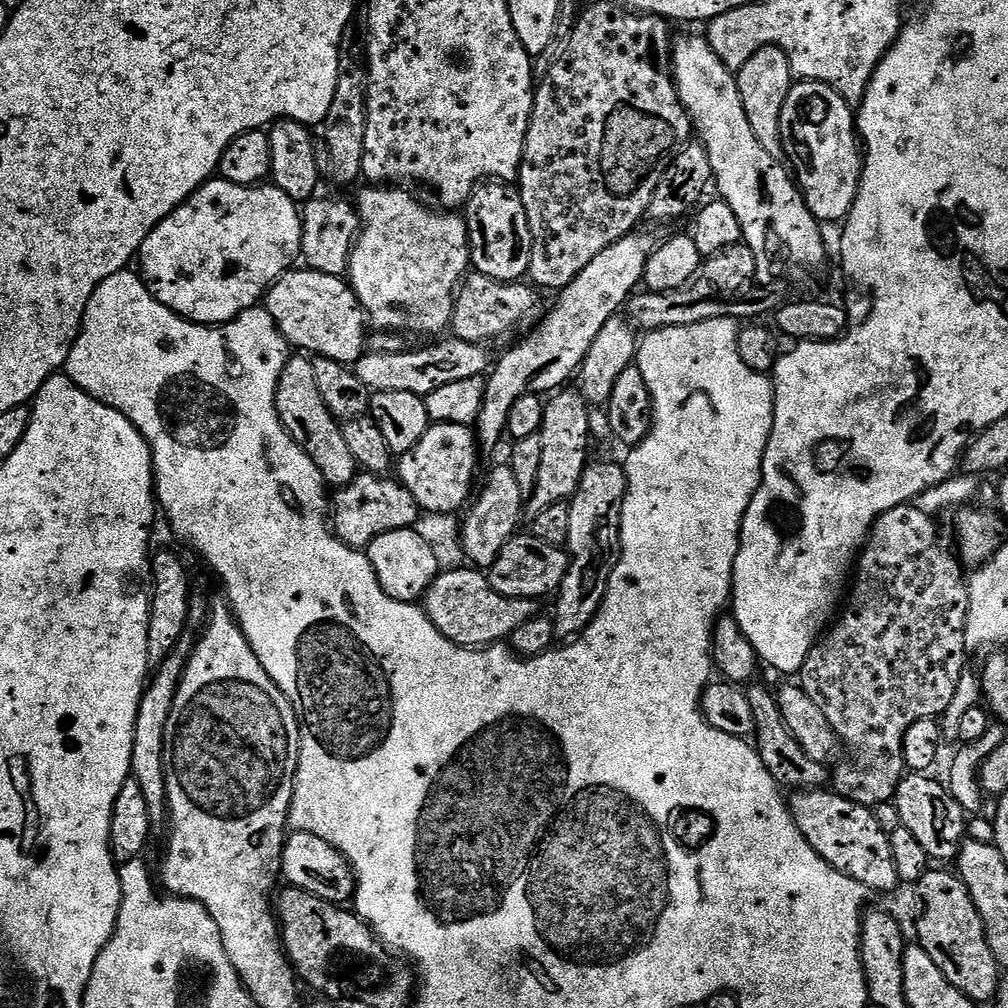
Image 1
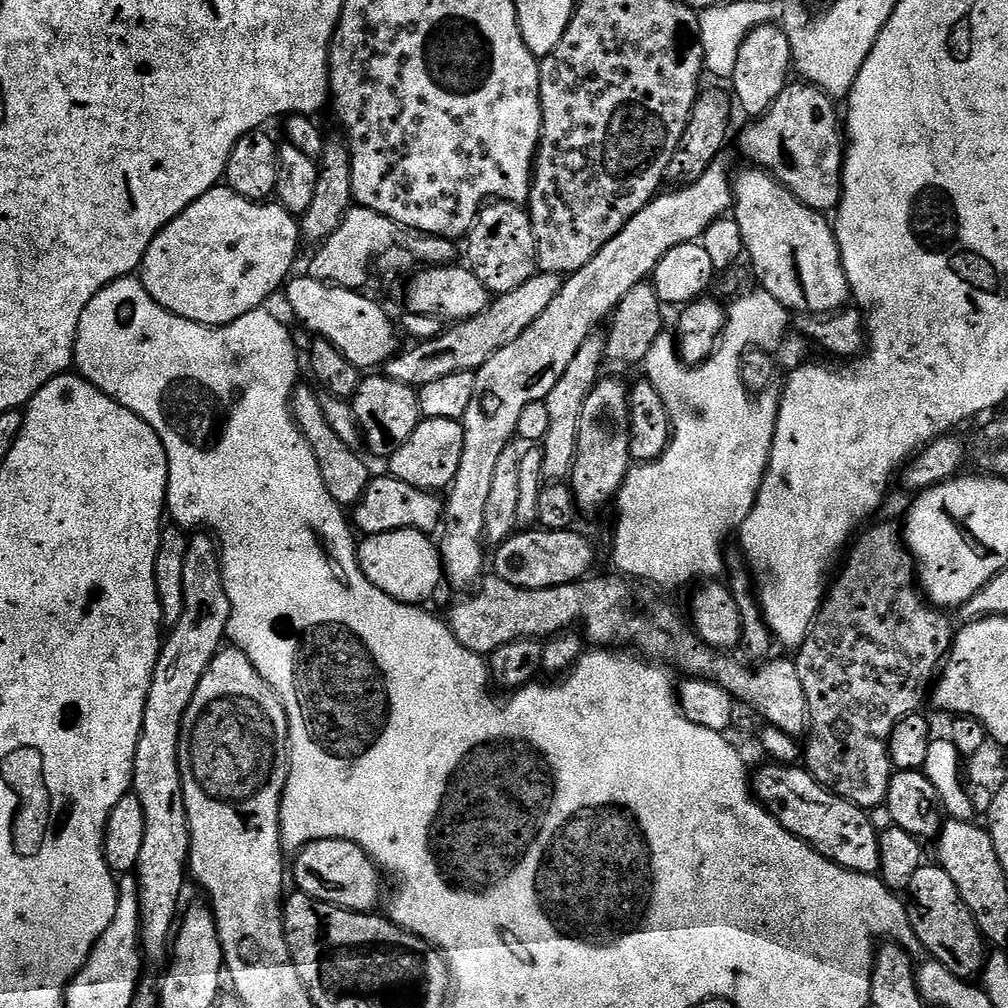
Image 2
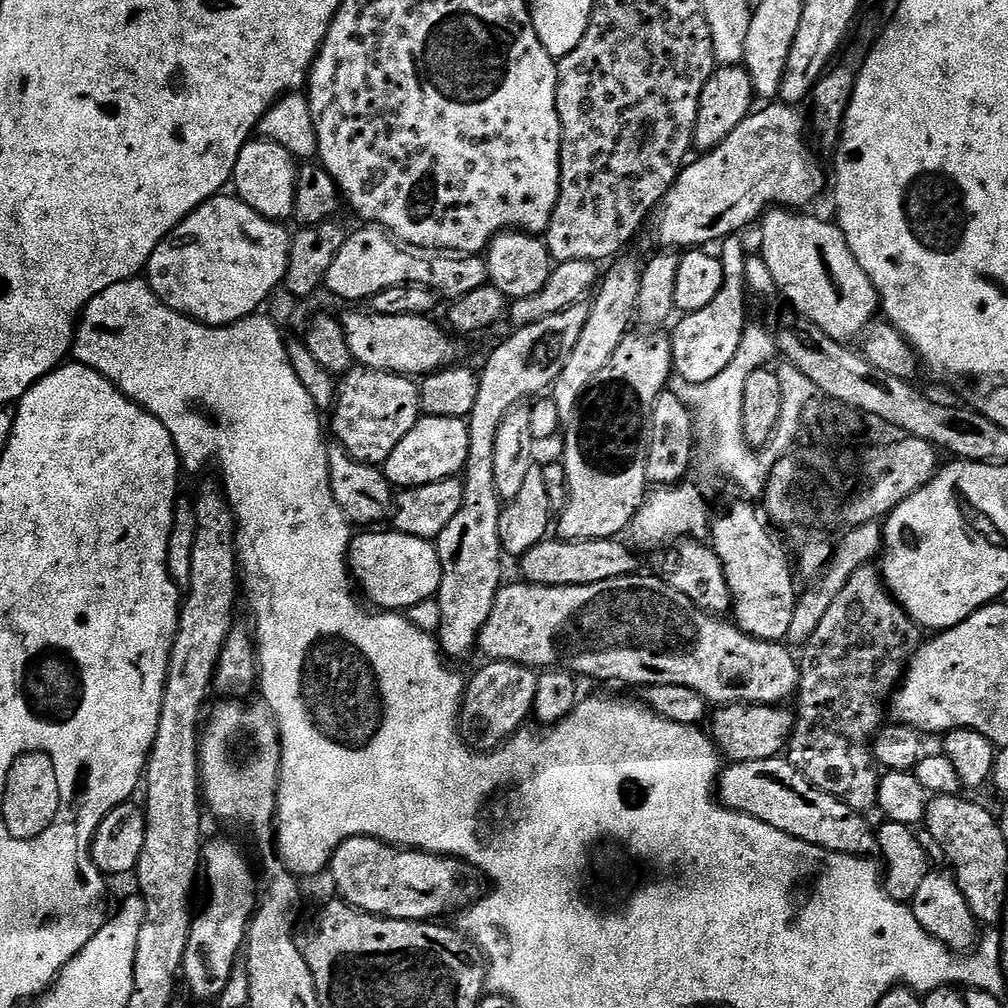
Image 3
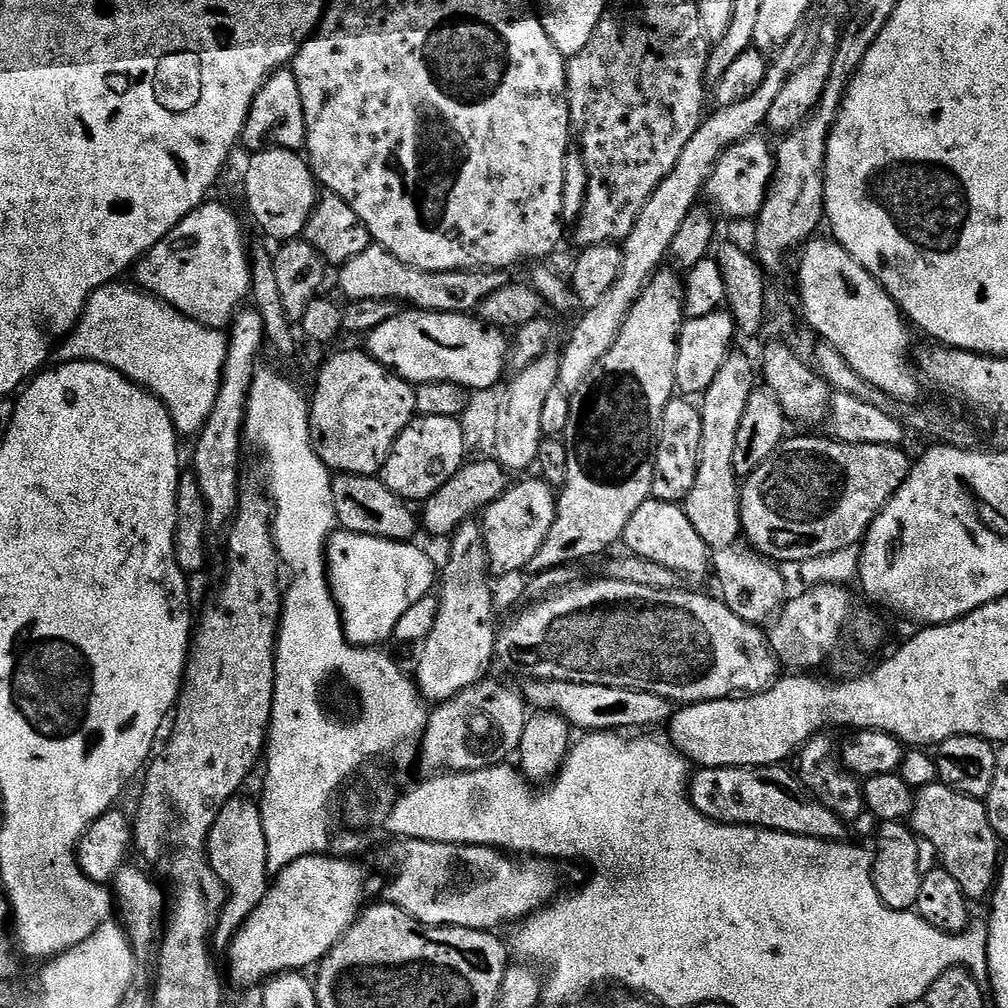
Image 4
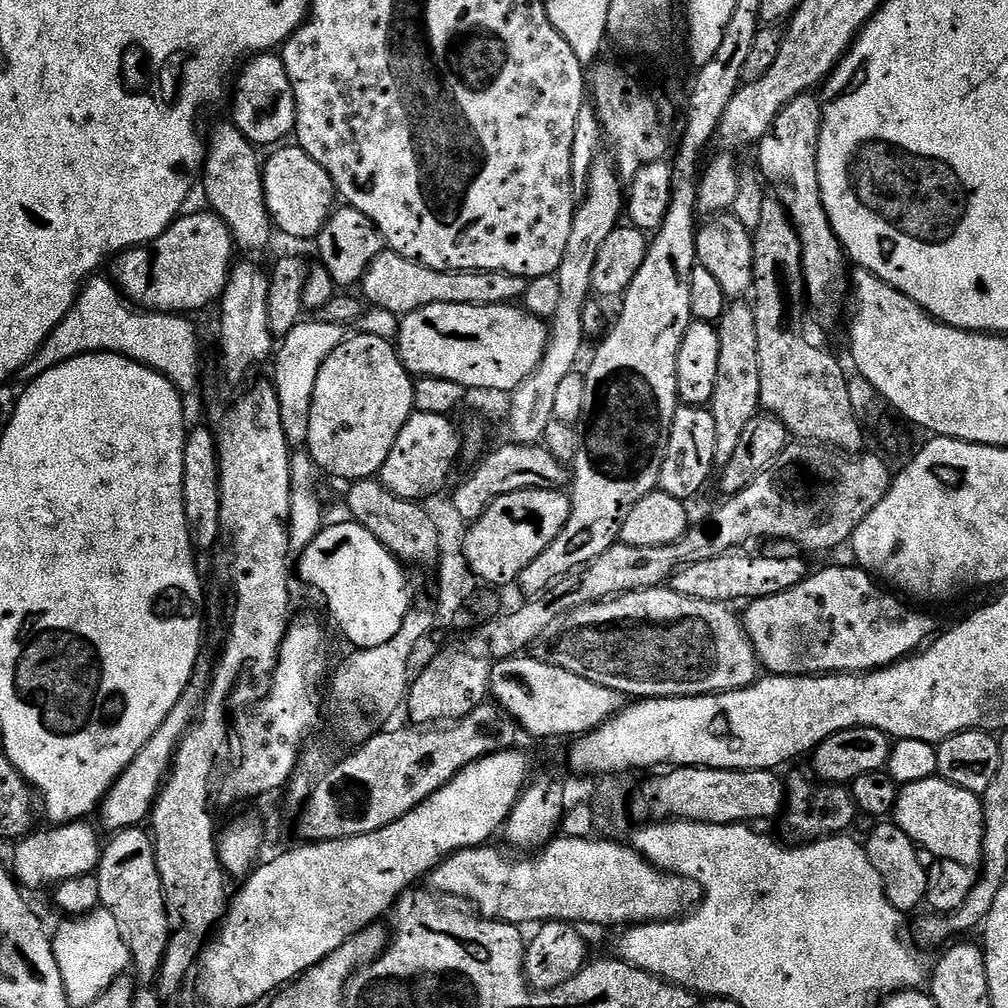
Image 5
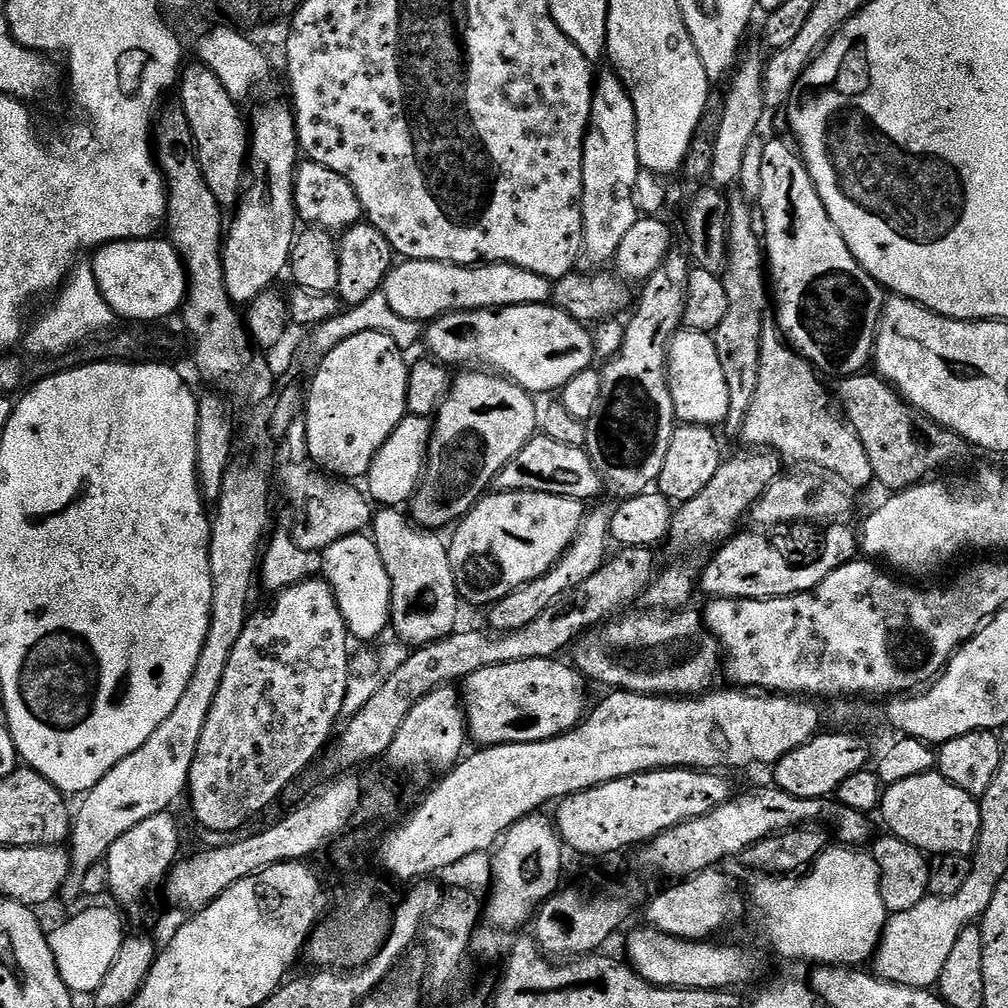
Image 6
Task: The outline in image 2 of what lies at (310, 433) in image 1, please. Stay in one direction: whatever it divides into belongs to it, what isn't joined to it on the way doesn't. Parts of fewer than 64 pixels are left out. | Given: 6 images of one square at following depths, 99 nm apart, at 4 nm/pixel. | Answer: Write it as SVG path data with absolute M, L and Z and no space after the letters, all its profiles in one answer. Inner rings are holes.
M304 386L297 387L292 394L292 417L300 427L300 433L308 439L308 444L314 450L314 458L318 458L318 470L322 470L322 482L326 482L326 490L330 490L330 498L342 506L355 506L364 497L368 488L370 473L362 461L356 457L357 453L330 430L326 418L322 414L322 402L319 395Z

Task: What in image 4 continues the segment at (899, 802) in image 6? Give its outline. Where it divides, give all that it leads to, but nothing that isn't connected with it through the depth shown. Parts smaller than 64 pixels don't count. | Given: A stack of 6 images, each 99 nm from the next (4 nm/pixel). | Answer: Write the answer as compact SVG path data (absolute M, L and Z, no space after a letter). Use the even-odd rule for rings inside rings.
M939 782L928 784L916 792L910 827L921 841L932 843L933 850L940 855L939 863L954 874L954 878L958 878L958 886L962 886L969 901L987 901L991 897L1002 867L1002 841L990 826L984 800L975 800L973 796L955 792L950 786Z

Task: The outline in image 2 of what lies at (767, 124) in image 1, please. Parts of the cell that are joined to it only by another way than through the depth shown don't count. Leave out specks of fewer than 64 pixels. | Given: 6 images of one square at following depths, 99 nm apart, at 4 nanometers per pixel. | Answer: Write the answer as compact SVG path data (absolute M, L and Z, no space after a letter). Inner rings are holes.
M763 24L748 34L746 42L742 42L742 50L738 50L738 58L734 66L734 74L730 77L731 91L735 103L745 112L748 118L759 118L767 114L774 106L778 94L790 82L788 71L793 71L792 47L784 29L776 24Z

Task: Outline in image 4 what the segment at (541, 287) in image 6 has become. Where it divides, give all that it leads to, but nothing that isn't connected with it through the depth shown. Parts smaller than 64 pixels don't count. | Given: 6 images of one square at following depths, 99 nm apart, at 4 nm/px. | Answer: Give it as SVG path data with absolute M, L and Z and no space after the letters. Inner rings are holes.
M373 246L350 258L339 269L340 288L349 301L382 298L403 302L421 312L463 312L472 314L494 290L510 283L504 270L465 270L462 272L427 272L406 266L385 248ZM405 300L405 301L404 301ZM408 303L408 304L406 304Z

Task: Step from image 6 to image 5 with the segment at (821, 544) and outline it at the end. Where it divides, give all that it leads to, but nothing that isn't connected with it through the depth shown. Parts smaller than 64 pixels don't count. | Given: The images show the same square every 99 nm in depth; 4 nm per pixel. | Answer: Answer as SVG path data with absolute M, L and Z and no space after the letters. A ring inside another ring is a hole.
M727 554L710 561L694 562L687 564L685 568L678 569L670 579L672 591L682 594L686 598L698 598L706 602L715 604L728 604L732 600L744 600L751 602L760 600L764 596L773 596L779 592L784 592L788 588L793 588L795 584L804 581L805 576L809 575L810 567L800 556L738 556L742 554Z

